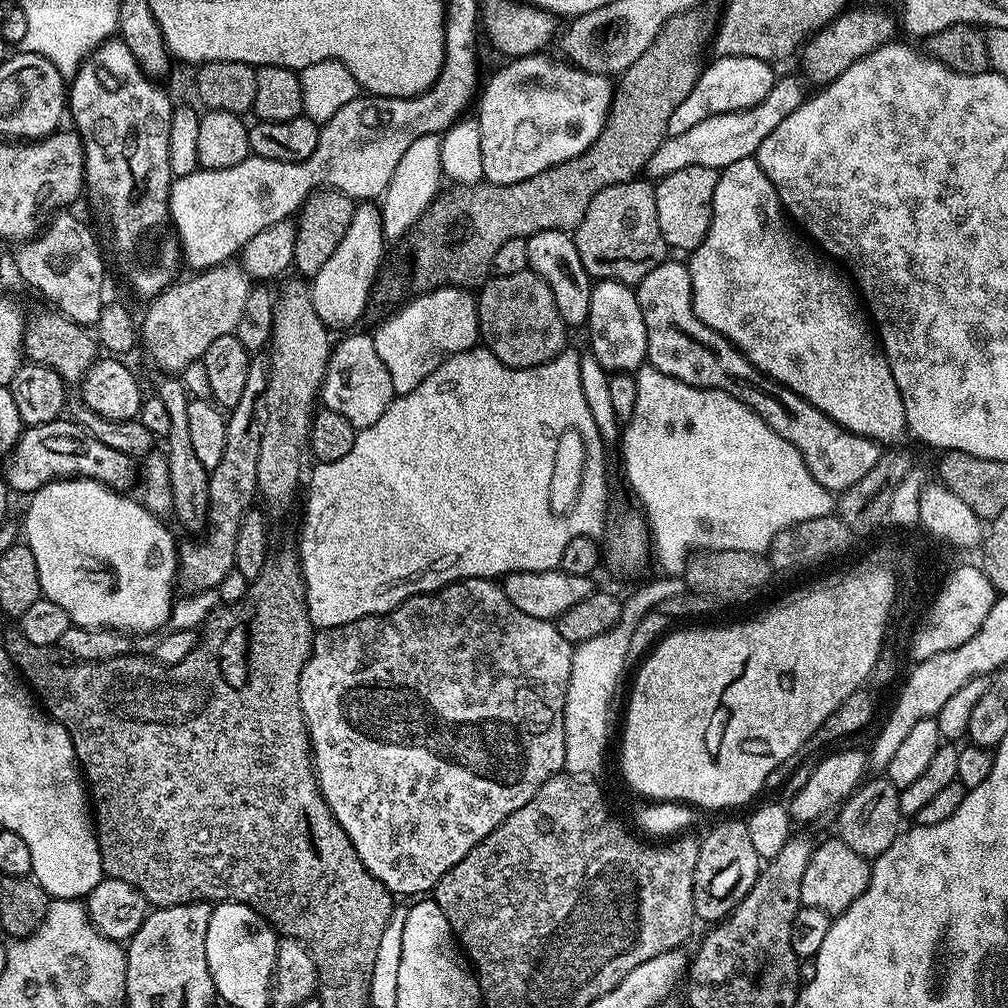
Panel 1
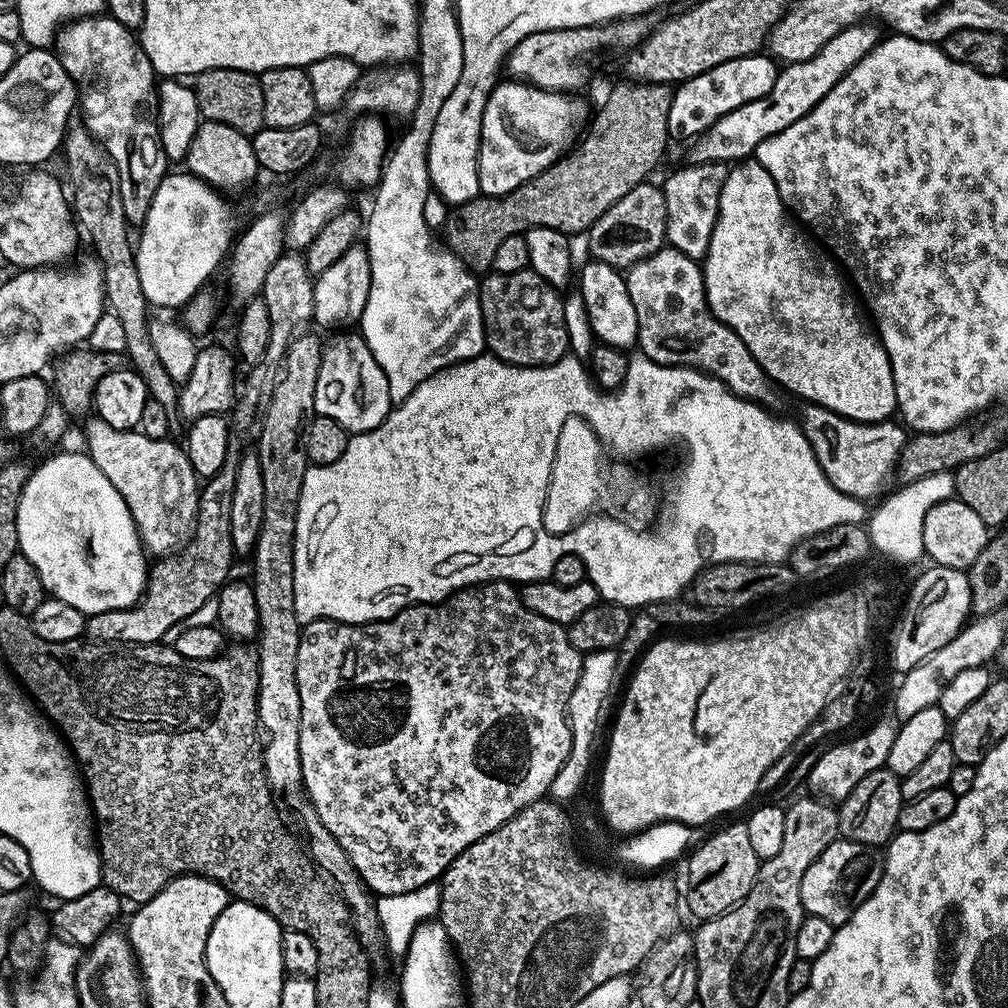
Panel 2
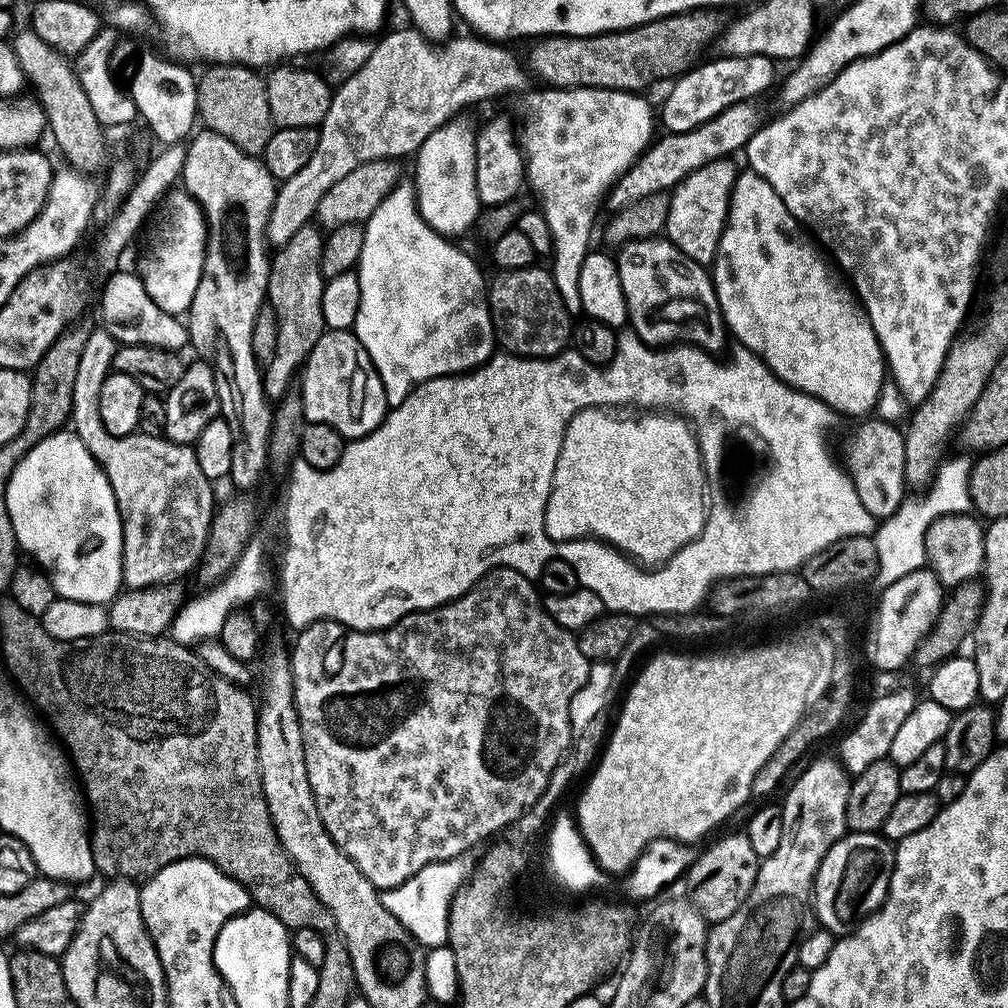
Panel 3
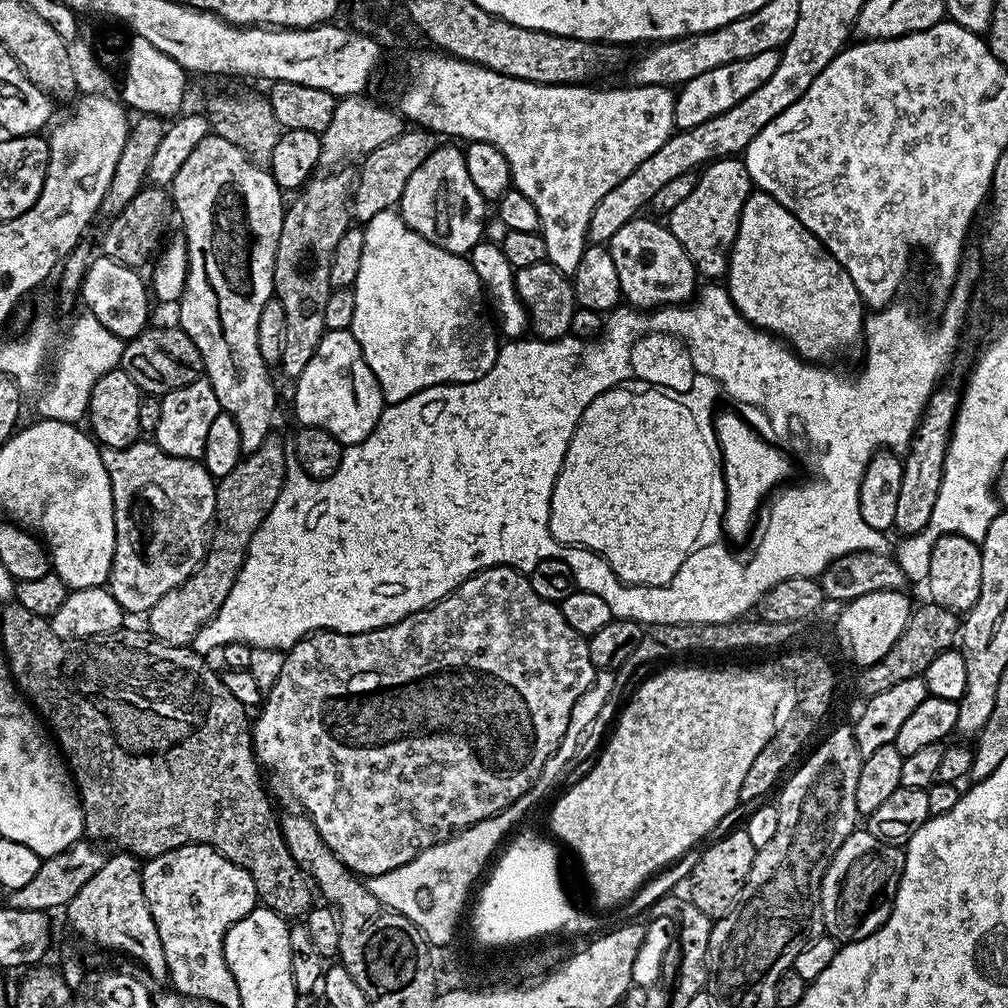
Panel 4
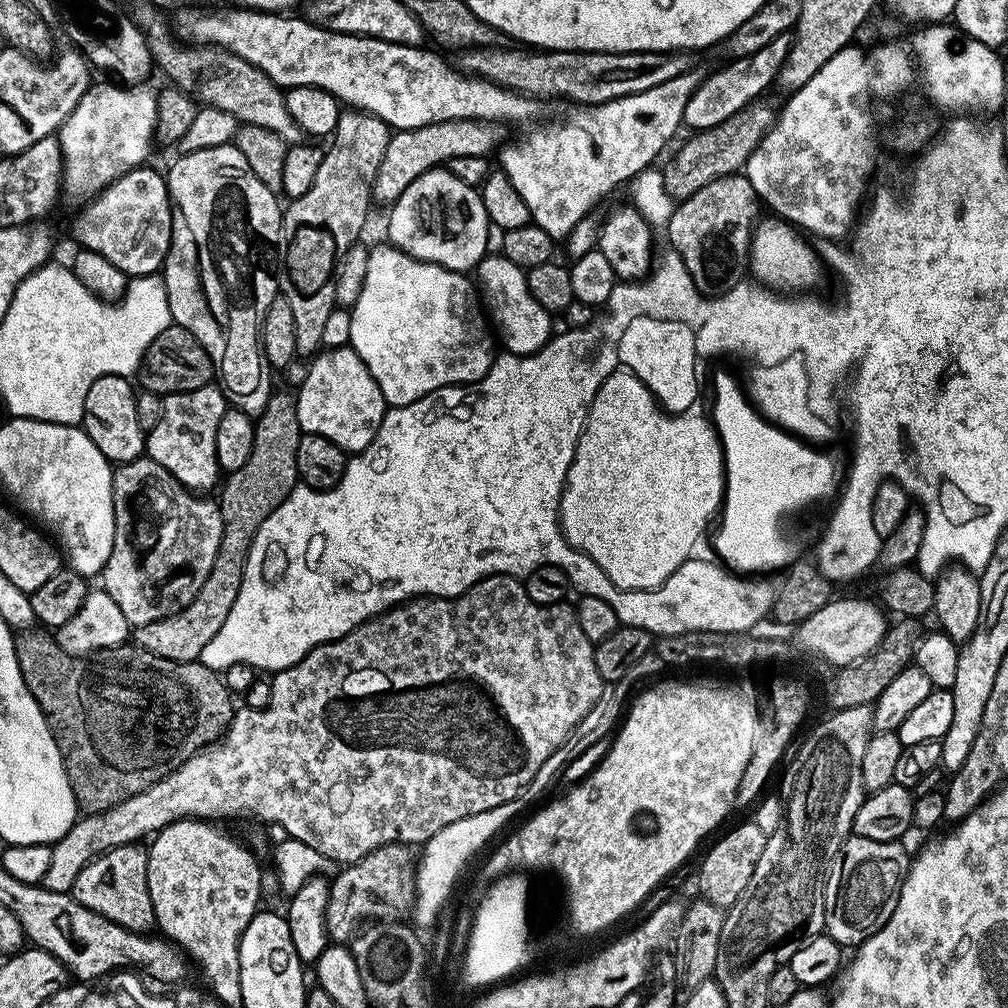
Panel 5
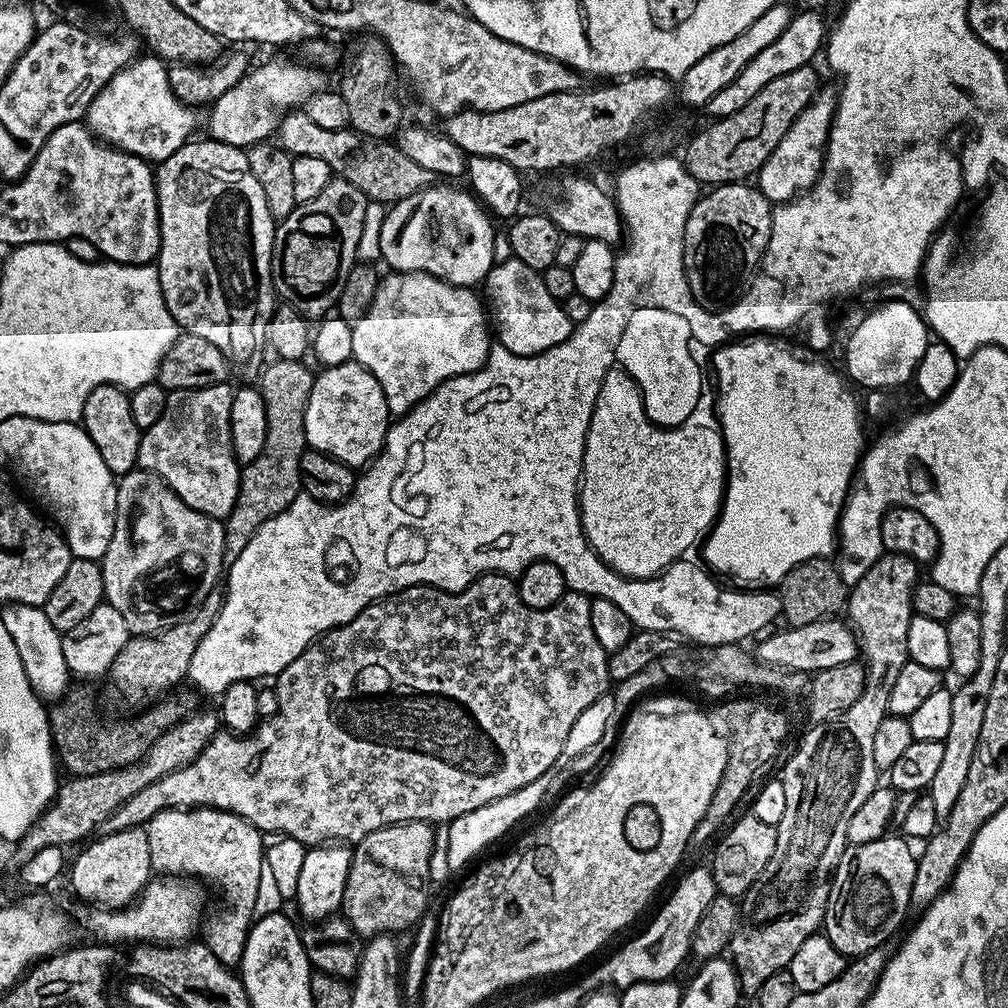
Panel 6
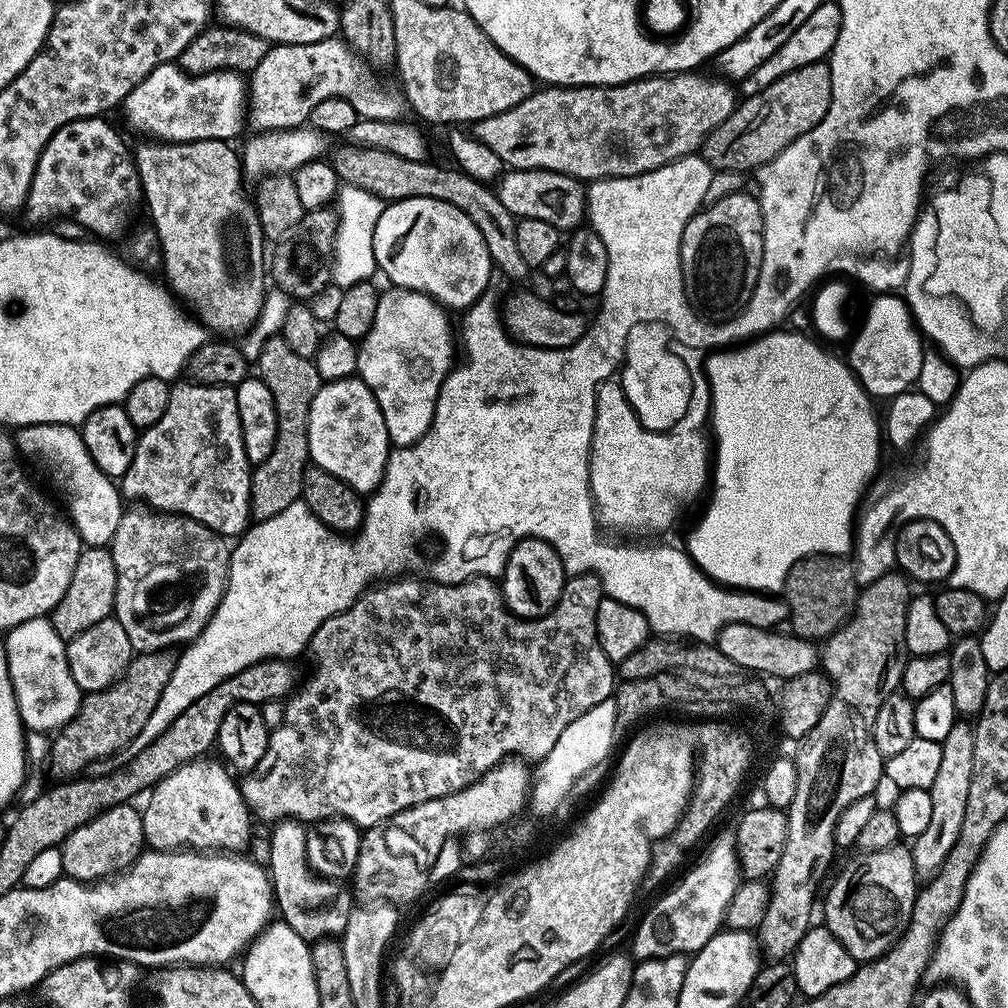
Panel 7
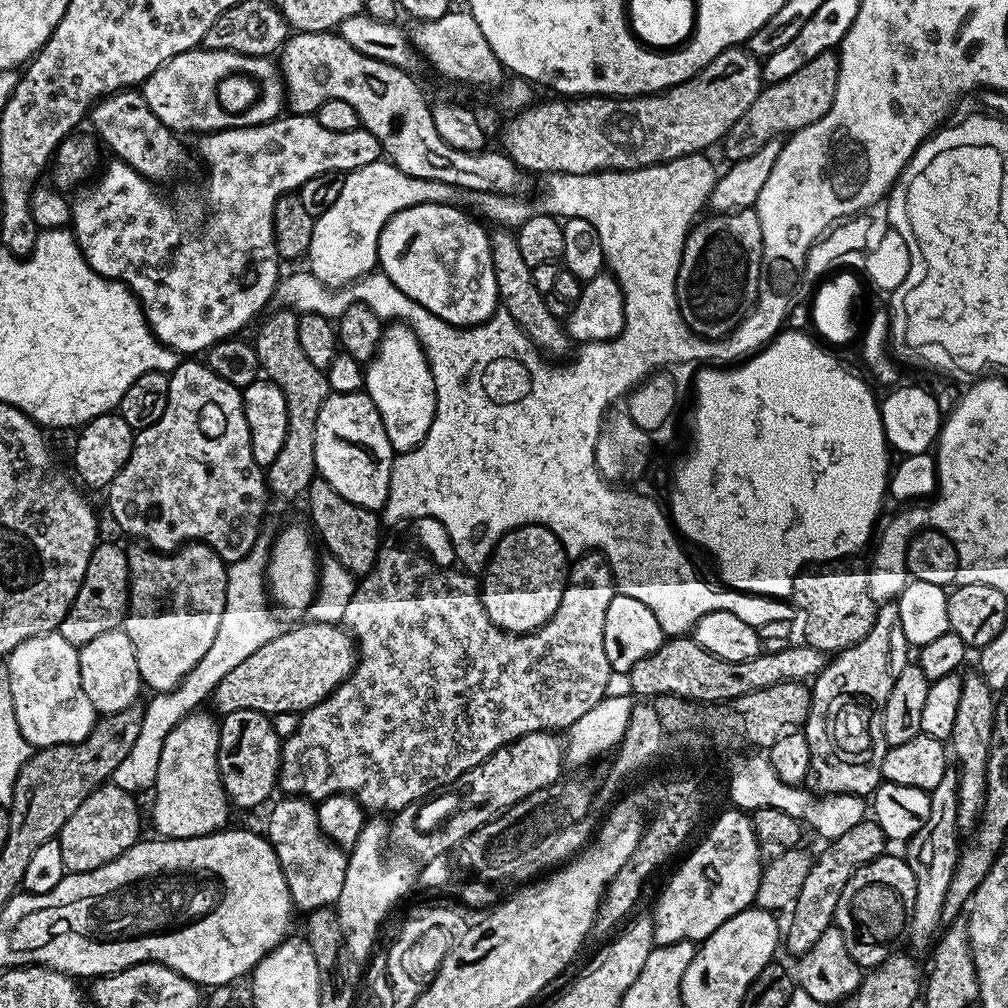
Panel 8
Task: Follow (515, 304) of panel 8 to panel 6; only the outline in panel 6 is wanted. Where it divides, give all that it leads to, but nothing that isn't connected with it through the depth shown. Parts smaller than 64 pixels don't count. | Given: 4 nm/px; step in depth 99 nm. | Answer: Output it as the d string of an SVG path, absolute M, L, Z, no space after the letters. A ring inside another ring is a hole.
M288 110L280 116L278 143L293 157L323 158L326 166L330 166L333 177L350 182L350 186L362 190L369 201L385 206L410 198L410 194L418 194L423 188L431 188L438 180L430 170L418 166L418 162L411 158L406 158L406 154L402 154L395 143L369 140L347 126L338 130L326 130L316 125L311 118L306 118L302 110Z

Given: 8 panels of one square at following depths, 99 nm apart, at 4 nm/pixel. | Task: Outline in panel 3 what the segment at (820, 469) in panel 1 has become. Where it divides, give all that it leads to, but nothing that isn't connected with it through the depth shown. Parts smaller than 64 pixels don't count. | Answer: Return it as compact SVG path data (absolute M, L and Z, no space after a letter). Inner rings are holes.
M667 238L631 240L628 244L619 245L617 252L620 253L615 253L614 259L628 307L628 324L643 344L679 346L686 343L704 352L720 354L724 343L730 340L730 333L724 323L724 315L720 313L716 288L705 265L694 262L694 258L686 258L686 254L682 254L682 250L678 250L678 246L674 246ZM868 418L857 424L860 425L844 444L843 467L868 513L874 518L891 517L906 499L904 433L899 427L896 429L895 423L879 418Z

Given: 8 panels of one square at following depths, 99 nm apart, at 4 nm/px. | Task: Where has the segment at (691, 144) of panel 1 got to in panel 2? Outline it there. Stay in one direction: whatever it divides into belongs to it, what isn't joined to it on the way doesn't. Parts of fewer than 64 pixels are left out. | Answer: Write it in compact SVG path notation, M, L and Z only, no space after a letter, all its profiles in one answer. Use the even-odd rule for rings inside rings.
M861 22L851 24L846 30L834 34L814 58L806 58L806 62L784 64L776 73L774 86L770 86L770 94L762 94L762 98L754 98L754 102L746 102L738 106L738 110L730 110L718 122L714 122L695 141L692 148L691 163L714 162L715 164L731 165L733 162L747 160L755 153L756 147L766 138L786 130L786 126L794 126L798 118L810 114L830 90L852 69L866 54L880 43L882 33L875 28L875 23Z

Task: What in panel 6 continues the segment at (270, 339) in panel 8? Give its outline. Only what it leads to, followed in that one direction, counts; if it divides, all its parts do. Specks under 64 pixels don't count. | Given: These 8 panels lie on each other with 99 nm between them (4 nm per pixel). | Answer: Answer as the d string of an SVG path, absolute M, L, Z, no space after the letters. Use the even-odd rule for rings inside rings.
M273 359L273 364L264 368L258 387L262 402L266 406L266 443L262 454L254 462L243 465L240 474L238 502L234 510L223 521L224 558L231 562L246 550L246 542L258 534L258 526L286 510L296 496L301 495L300 463L302 454L308 448L306 438L306 402L310 402L310 390L314 372L307 368L307 363L298 360Z

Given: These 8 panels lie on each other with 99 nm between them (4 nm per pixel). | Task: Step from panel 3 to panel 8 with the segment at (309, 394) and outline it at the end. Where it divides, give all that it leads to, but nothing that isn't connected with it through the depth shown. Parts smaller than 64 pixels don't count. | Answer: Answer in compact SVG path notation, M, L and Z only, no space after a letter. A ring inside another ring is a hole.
M334 392L322 402L314 434L314 458L319 479L330 482L342 498L371 512L379 513L383 509L388 501L394 453L390 438L386 438L386 426L367 392Z

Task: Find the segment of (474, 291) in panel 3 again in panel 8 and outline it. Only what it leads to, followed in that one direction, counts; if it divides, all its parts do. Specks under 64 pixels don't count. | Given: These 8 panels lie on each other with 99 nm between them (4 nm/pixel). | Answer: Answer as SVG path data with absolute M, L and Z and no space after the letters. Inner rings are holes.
M392 322L385 327L378 350L365 367L363 391L374 402L386 426L393 453L410 452L426 438L436 409L434 378L424 348L406 324Z

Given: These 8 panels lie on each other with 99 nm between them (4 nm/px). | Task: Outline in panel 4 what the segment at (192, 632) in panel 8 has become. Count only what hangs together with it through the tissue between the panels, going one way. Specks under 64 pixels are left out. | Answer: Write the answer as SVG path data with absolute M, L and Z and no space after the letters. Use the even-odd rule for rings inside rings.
M154 442L149 443L149 448L140 447L100 448L100 457L106 466L106 474L110 478L112 505L114 506L114 530L116 531L116 549L114 550L112 569L108 575L106 587L112 593L112 597L120 603L120 607L128 614L132 614L132 612L147 614L154 606L154 602L158 602L158 598L162 598L162 594L170 594L170 590L174 590L182 582L186 582L186 578L190 578L196 573L197 566L204 561L206 541L210 535L210 525L213 523L216 515L217 481L205 470L203 463L166 454Z

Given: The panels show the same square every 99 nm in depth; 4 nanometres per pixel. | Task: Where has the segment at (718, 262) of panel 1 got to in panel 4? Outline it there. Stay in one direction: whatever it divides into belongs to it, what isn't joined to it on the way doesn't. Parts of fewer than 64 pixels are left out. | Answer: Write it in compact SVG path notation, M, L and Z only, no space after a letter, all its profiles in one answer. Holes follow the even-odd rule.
M754 190L742 206L738 234L728 256L726 295L741 316L785 342L797 356L809 362L828 362L835 352L861 343L866 319L866 305L858 294L850 274L829 254L814 233L806 231L802 222L782 202L770 194Z

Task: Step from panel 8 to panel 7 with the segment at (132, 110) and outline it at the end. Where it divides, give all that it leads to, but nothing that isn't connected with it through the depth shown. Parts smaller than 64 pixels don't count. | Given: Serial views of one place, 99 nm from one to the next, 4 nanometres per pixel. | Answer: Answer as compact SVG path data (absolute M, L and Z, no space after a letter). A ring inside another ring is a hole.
M191 140L185 144L173 144L171 142L140 143L144 144L135 145L134 159L138 170L138 178L140 179L142 204L148 207L148 216L152 219L153 224L151 227L154 229L154 236L158 241L159 255L160 252L164 255L164 276L168 279L168 282L166 281L167 287L181 301L184 299L186 303L192 304L193 308L196 309L197 314L195 313L195 315L198 317L199 323L213 333L232 334L228 332L236 332L235 334L243 334L247 332L248 327L258 318L258 314L264 305L266 295L266 287L264 288L264 280L266 284L266 252L264 256L264 247L266 247L266 241L264 231L260 229L260 219L256 213L256 205L250 199L249 193L248 196L244 193L246 177L242 171L242 160L237 149L235 152L232 149L233 145L227 140Z

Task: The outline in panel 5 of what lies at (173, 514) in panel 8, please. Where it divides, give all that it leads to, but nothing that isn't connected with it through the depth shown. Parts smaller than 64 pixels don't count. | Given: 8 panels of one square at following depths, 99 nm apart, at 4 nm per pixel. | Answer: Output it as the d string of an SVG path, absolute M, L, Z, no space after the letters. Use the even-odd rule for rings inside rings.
M215 383L163 397L158 426L146 433L147 459L158 462L189 492L211 493L211 488L215 489L222 480L218 454L214 454L214 438L218 435L218 422L222 422L222 414L229 406Z

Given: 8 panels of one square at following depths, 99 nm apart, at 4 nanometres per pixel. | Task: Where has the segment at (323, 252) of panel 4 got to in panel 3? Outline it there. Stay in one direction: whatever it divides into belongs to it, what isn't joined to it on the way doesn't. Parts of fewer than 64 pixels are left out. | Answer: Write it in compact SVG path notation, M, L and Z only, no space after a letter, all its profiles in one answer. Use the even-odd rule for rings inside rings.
M309 222L294 234L294 238L290 238L290 242L279 245L270 260L266 300L278 318L278 346L274 346L274 358L263 365L262 375L264 392L272 402L283 400L293 391L294 381L308 360L310 350L318 346L318 338L322 338L326 330L322 318L322 294L326 281L320 272L324 237L325 233L315 223Z

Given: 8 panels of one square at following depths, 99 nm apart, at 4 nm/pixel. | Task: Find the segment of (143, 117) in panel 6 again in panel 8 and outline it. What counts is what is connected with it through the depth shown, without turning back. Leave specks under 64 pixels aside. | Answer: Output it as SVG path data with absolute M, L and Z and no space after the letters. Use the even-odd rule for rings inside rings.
M203 46L191 48L158 66L158 70L154 70L154 74L150 74L150 78L144 81L142 91L146 106L150 106L158 119L177 134L207 134L227 128L264 124L268 120L277 119L286 104L280 69L269 57L216 52ZM227 84L245 84L248 97L241 104L228 104L224 97Z

